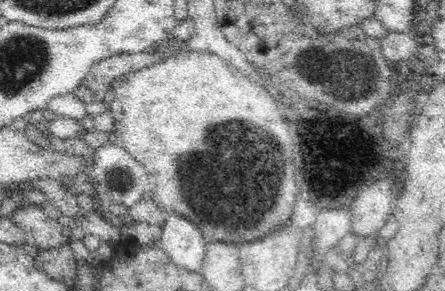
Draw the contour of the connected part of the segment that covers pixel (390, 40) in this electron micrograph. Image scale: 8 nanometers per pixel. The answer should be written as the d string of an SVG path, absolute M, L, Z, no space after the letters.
M388 30L387 35L384 38L378 39L379 50L387 58L389 63L410 60L418 54L418 42L423 38L418 38L419 35L415 35L412 32L396 32Z

